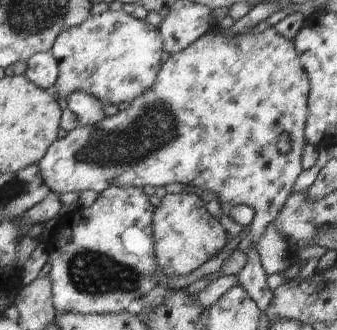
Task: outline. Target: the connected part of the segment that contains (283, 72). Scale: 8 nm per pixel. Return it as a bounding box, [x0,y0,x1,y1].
[37,26,309,312]

